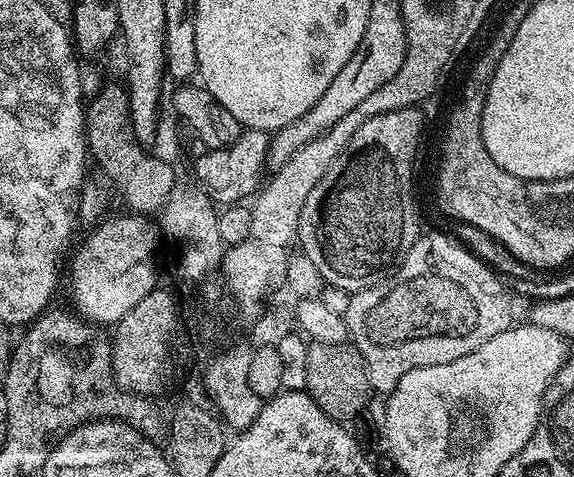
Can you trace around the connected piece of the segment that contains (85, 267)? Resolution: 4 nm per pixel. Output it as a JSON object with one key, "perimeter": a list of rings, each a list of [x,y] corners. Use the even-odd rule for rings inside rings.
{"perimeter":[[[126,216],[100,220],[71,261],[74,312],[84,321],[100,327],[118,325],[119,320],[129,315],[129,311],[133,311],[133,307],[160,284],[155,248],[161,242],[161,230],[150,216]]]}

